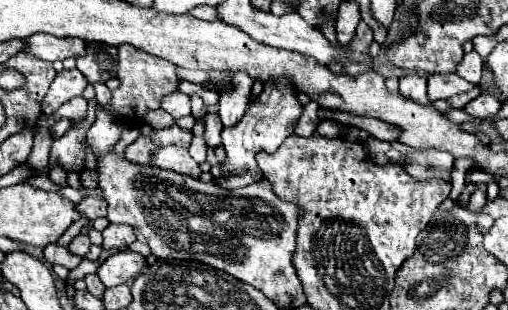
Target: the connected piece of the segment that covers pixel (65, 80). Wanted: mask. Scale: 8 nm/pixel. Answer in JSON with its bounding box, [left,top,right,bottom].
[42,68,88,114]

